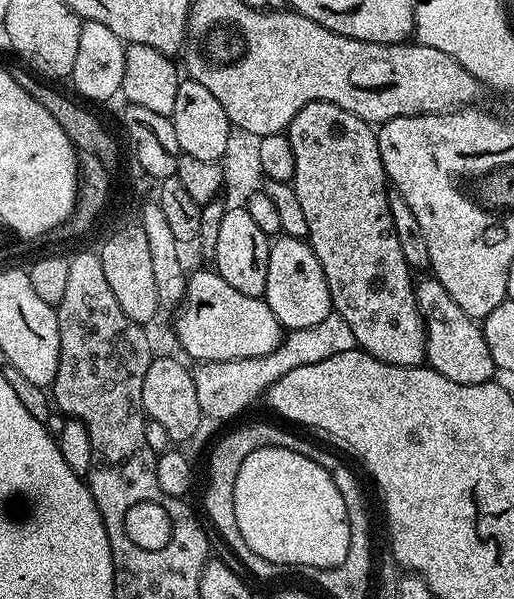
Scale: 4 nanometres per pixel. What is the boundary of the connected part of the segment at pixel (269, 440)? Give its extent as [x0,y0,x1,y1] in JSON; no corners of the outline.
[202,423,343,579]

